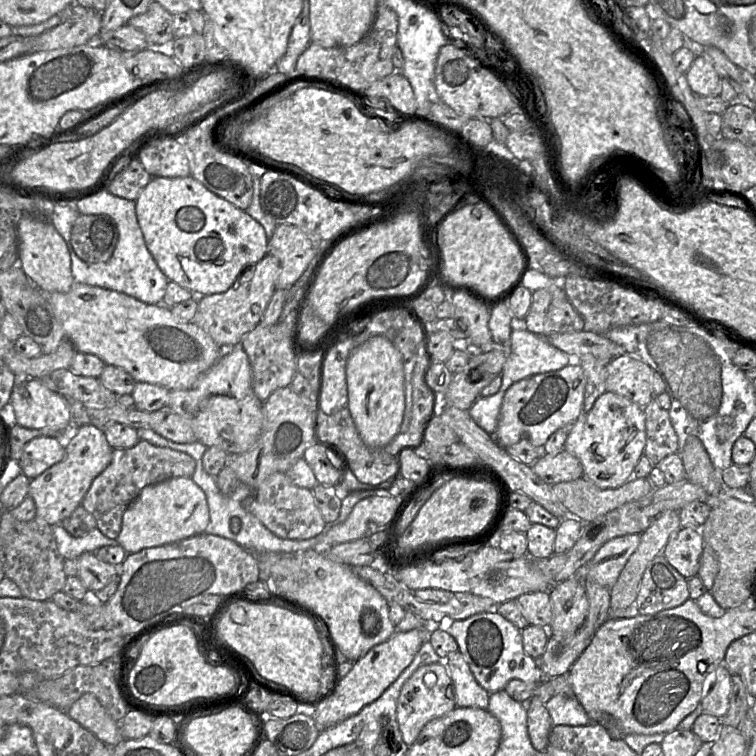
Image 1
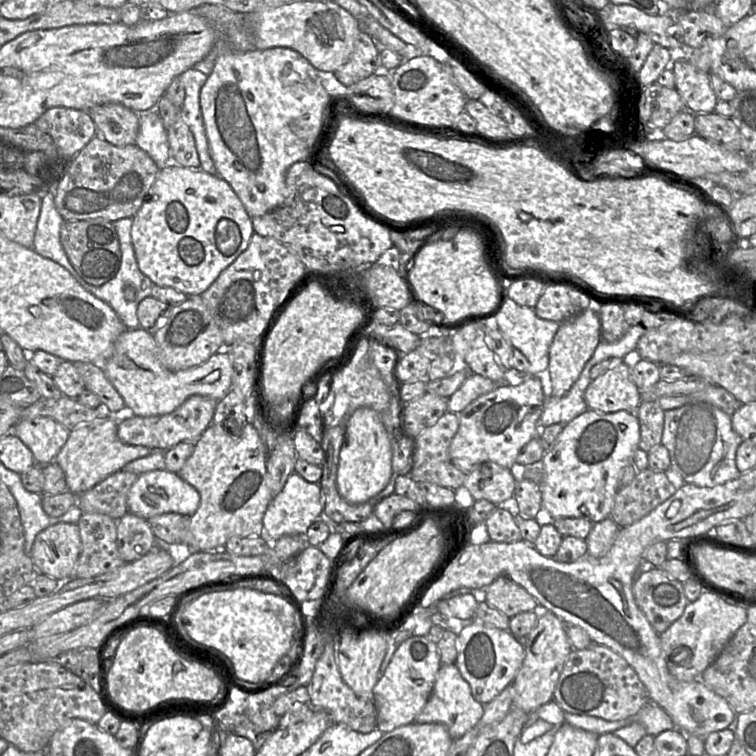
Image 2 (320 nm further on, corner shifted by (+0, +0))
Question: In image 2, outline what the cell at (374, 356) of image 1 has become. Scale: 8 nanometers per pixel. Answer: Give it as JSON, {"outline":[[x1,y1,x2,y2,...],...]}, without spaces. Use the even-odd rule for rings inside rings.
{"outline":[[358,408,351,415,339,454,336,484,340,496,350,504,361,504,379,494,392,475,392,448,378,412]]}

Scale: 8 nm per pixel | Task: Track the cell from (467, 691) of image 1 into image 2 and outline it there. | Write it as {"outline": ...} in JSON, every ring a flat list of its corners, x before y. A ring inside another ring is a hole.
{"outline":[[455,663,441,665,432,693,416,716,416,723,441,723,446,726,451,738,457,739,477,725,484,713,484,705,472,695,469,683,463,678]]}

